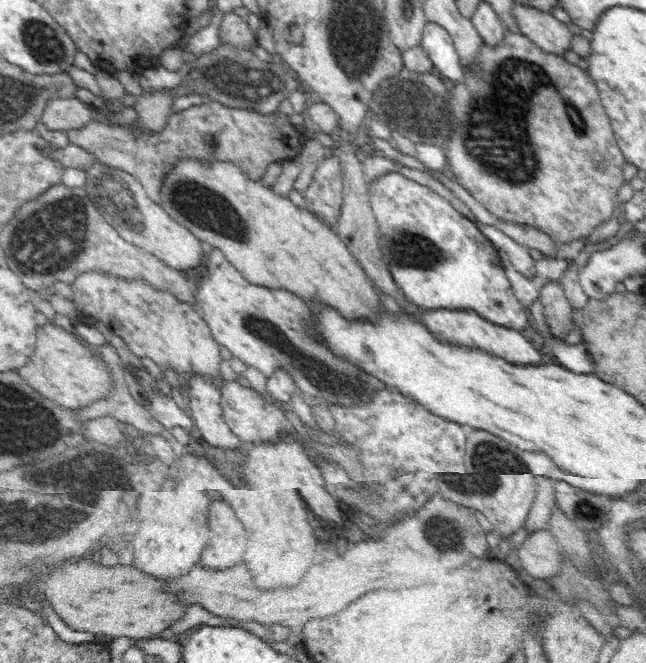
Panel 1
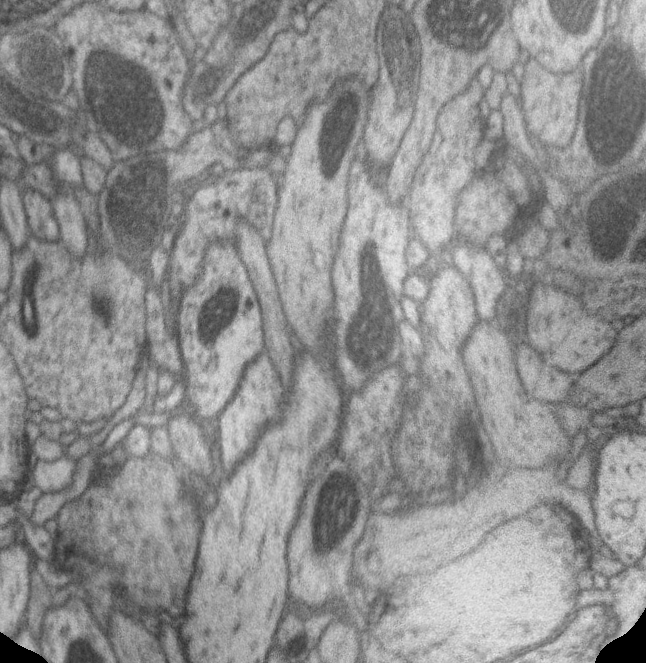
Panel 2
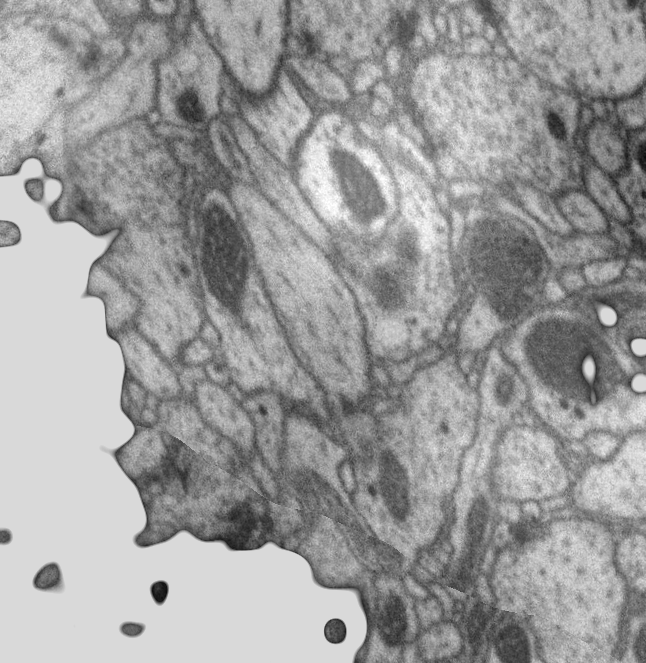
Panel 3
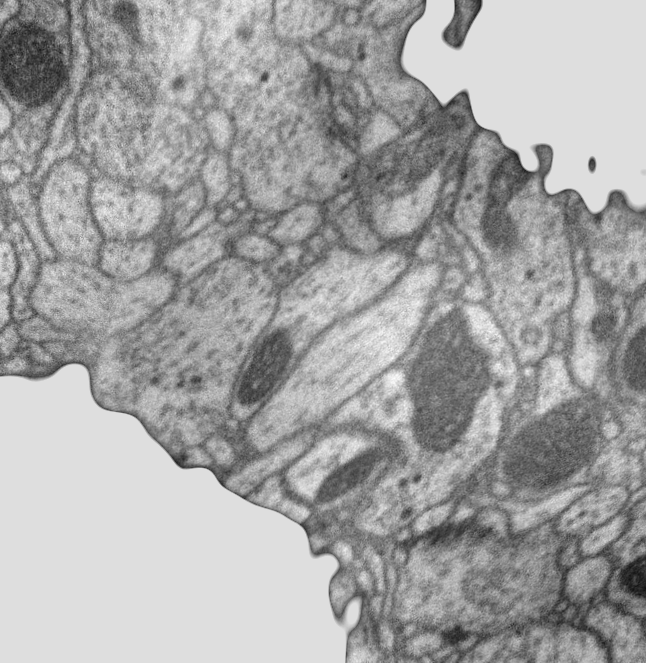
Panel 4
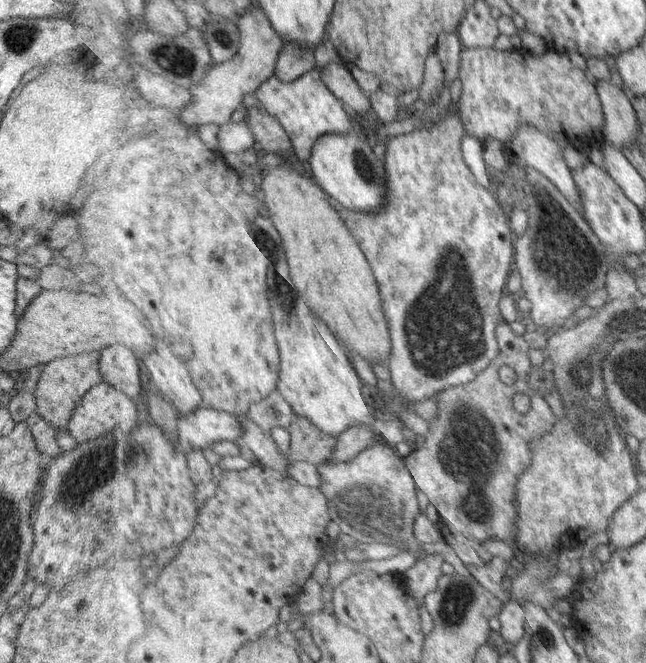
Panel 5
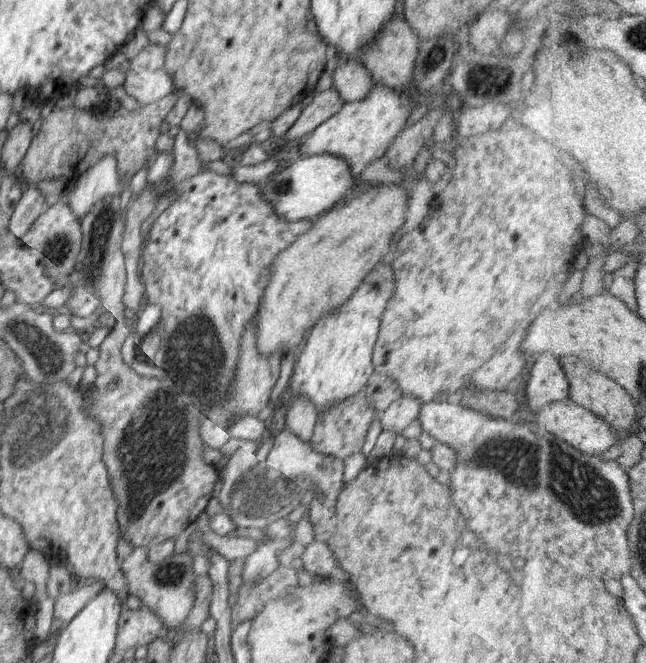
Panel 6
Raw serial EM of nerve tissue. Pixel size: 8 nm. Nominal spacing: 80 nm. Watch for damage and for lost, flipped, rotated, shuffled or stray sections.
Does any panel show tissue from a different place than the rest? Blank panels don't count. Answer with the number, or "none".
none

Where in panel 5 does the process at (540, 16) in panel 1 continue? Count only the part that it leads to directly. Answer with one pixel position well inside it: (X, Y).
(622, 118)

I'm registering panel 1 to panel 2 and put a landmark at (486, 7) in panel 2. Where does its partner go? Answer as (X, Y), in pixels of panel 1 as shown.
(27, 246)

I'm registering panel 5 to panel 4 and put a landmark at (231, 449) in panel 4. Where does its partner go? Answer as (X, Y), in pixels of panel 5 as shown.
(257, 176)

